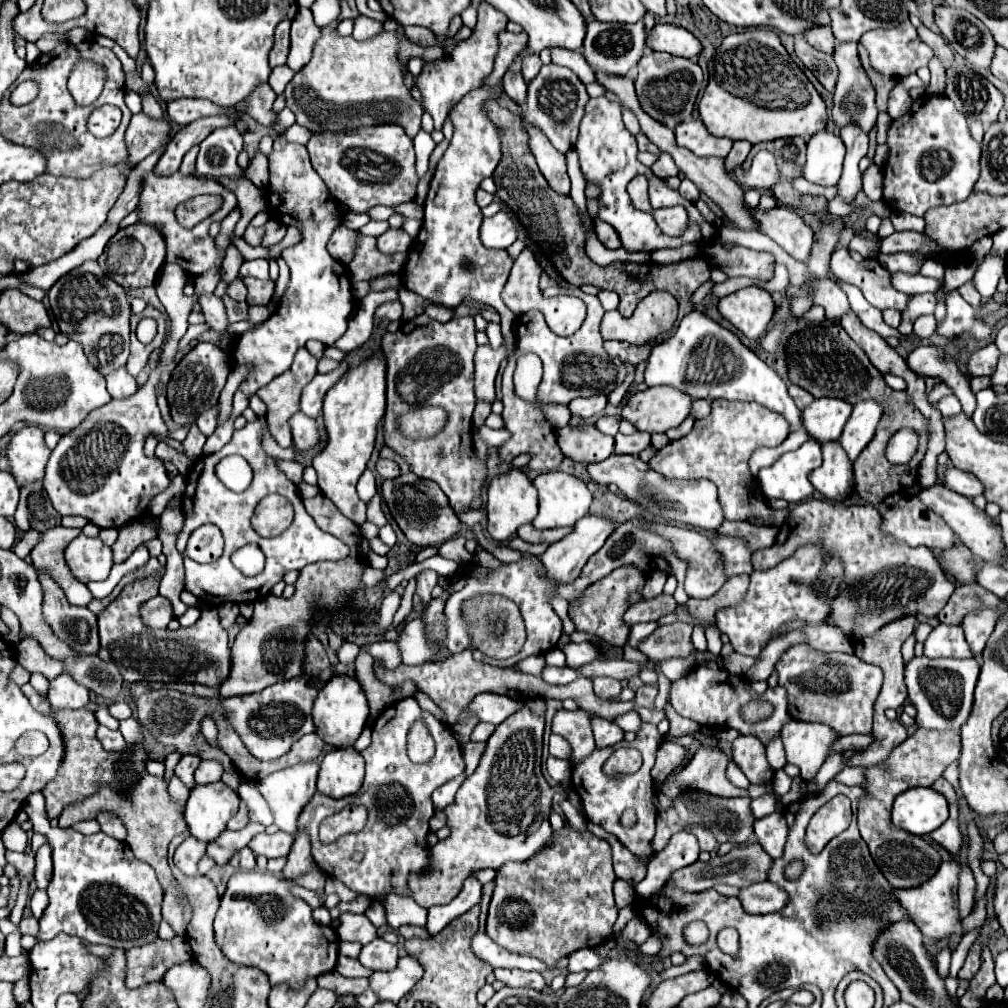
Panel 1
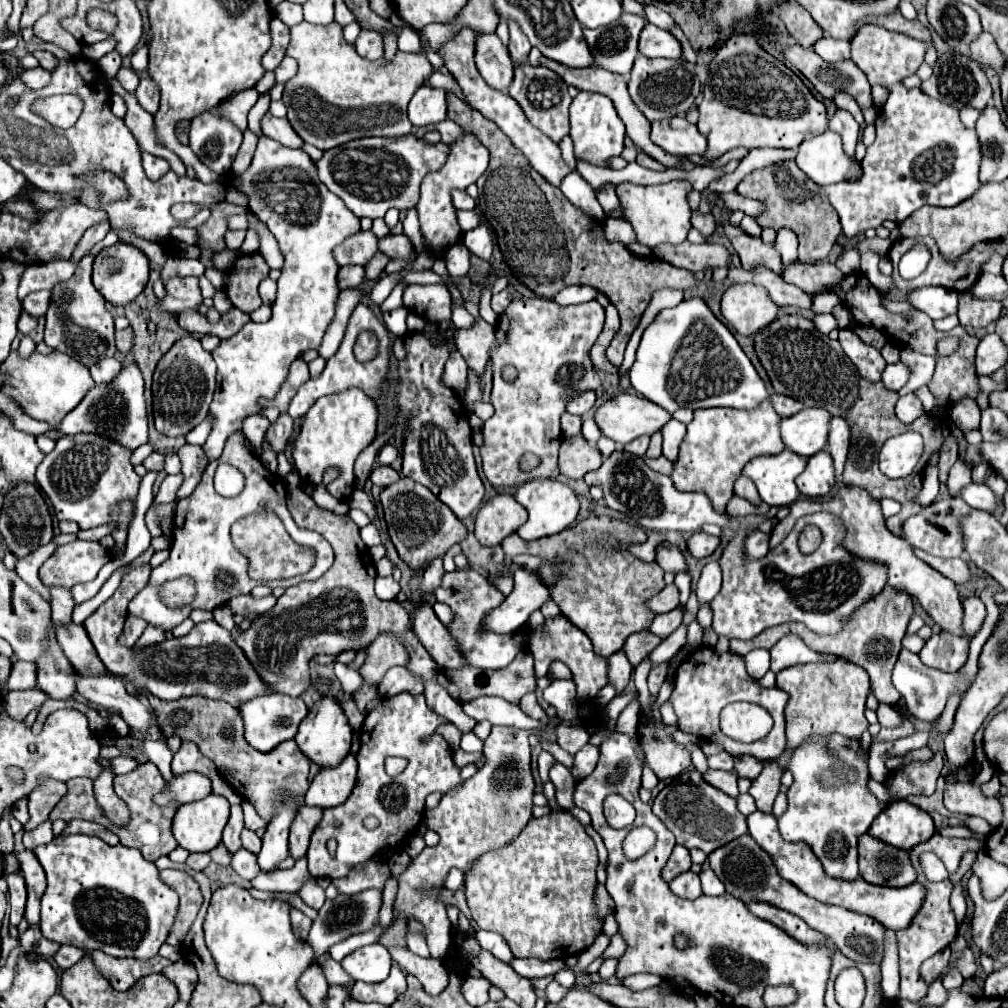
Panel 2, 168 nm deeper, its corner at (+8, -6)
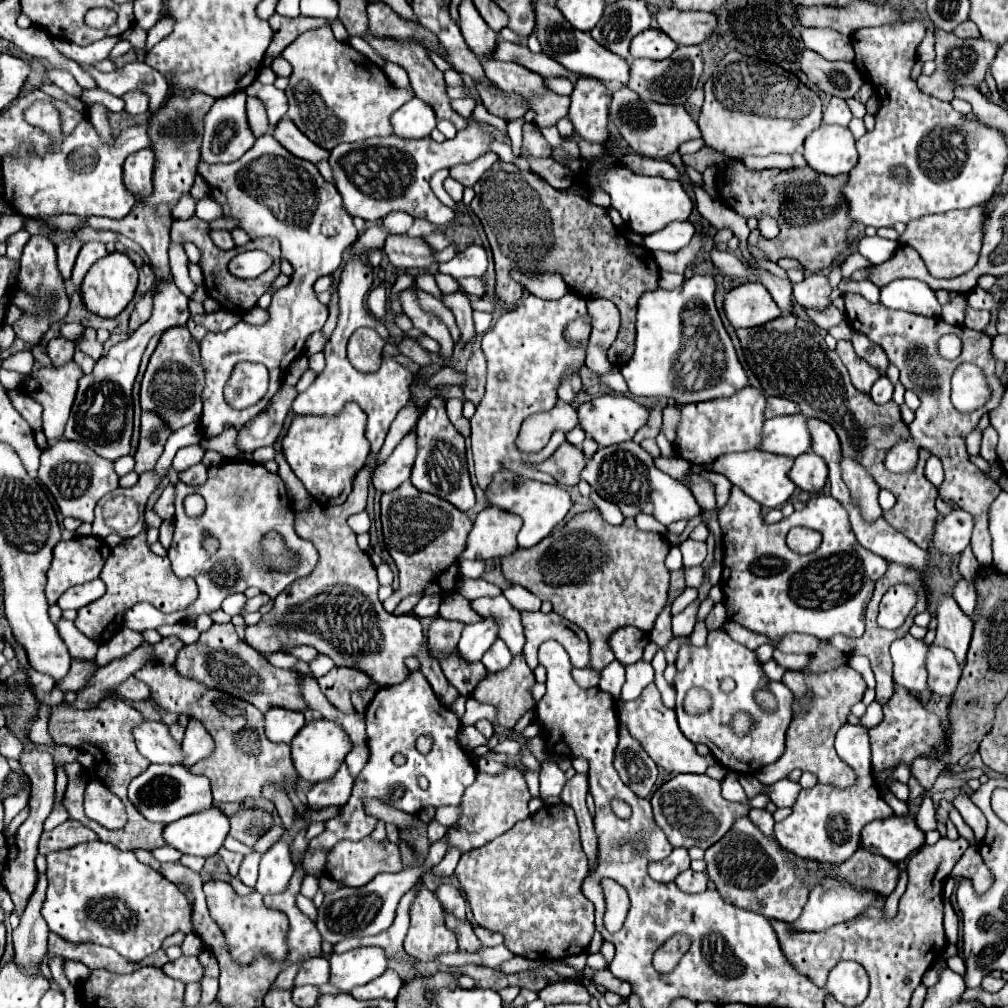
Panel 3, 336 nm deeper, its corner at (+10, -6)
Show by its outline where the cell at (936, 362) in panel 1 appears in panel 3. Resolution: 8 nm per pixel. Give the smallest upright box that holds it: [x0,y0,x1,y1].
[870,376,894,404]

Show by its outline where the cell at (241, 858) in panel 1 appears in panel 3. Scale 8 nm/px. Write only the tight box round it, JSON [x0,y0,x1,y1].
[238,852,260,888]

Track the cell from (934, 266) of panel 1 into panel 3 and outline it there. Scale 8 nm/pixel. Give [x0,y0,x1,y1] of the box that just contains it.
[880,280,940,316]

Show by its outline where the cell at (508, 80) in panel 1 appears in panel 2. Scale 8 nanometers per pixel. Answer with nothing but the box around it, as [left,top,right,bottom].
[476,34,514,92]

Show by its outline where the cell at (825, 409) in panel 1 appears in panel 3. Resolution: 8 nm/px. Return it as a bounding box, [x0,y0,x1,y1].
[758,414,812,458]

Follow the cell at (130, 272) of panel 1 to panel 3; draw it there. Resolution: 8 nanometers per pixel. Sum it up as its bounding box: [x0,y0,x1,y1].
[80,252,138,318]

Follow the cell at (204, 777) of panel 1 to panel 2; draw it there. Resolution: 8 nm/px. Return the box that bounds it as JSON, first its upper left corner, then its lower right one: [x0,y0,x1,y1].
[154,772,212,804]

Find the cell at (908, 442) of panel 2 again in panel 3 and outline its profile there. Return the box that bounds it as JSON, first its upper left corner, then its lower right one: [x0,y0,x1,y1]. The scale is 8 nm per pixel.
[844,294,1004,566]

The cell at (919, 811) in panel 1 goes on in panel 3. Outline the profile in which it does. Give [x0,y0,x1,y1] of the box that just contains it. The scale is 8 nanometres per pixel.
[860,816,924,862]

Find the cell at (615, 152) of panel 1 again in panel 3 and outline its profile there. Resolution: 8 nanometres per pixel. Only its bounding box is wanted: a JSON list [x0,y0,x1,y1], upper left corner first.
[568,76,612,144]

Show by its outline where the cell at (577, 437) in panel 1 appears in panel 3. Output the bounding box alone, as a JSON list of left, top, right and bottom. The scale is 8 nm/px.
[538,442,586,486]

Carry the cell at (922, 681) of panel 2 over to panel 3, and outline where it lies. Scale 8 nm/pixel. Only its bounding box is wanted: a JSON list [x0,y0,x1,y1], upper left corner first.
[890,634,928,694]

